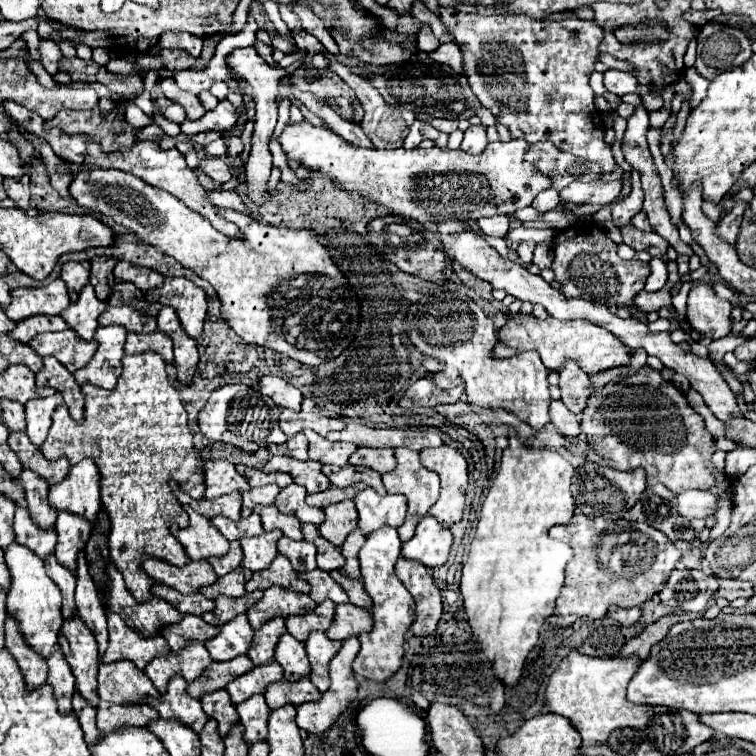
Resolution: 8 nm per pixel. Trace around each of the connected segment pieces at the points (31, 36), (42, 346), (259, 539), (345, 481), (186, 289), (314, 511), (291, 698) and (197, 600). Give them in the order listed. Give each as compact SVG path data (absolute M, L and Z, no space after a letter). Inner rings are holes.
M28 30L22 34L22 38L26 41L27 48L33 60L40 61L38 52L39 37L36 30Z
M66 328L62 332L40 332L34 340L30 340L30 346L40 356L54 356L58 362L62 362L70 372L76 372L88 358L92 358L92 352L96 352L96 340L82 340L72 328Z
M272 530L272 532L264 532L260 536L244 536L240 540L242 550L244 550L244 558L242 558L242 566L248 570L264 570L264 566L270 566L270 562L276 558L278 550L276 550L276 542L280 538L280 530Z
M322 466L322 472L330 478L330 482L334 486L340 486L340 488L346 488L350 484L356 484L356 482L366 482L368 486L372 486L378 494L386 494L386 488L382 484L382 476L370 468L364 468L364 466Z
M180 276L180 278L168 278L160 288L152 288L146 292L148 302L160 302L168 304L176 310L182 328L188 336L196 338L202 332L204 318L206 318L206 306L208 298L204 290L194 286L192 280Z
M290 484L286 488L280 490L280 494L276 496L276 508L284 514L292 514L296 518L300 518L300 522L310 522L310 524L320 524L324 522L324 512L320 508L312 508L304 502L306 498L306 490L300 484Z
M298 678L296 682L276 680L276 682L268 684L264 698L266 698L268 706L274 710L284 704L298 706L300 702L316 700L316 698L320 698L320 692L316 690L316 686L312 686L312 682L308 678Z
M156 582L152 586L152 594L154 596L160 596L168 602L172 602L172 606L176 606L176 610L180 610L182 614L184 612L190 612L190 614L196 614L200 616L202 612L208 612L212 610L214 606L214 600L206 598L202 592L192 592L192 594L182 594L178 590L172 590L170 586L164 586L162 582Z

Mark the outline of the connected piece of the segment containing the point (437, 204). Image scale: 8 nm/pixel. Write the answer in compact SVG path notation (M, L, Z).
M302 120L298 124L288 122L280 136L274 136L282 150L286 152L288 160L300 162L306 170L326 174L332 182L340 184L346 192L356 192L378 206L388 208L396 216L402 216L404 220L416 220L424 226L448 222L448 220L480 220L490 218L498 214L512 214L520 208L526 208L532 204L532 200L546 188L552 186L550 178L544 176L536 166L524 160L524 152L530 148L526 140L496 140L490 142L482 154L466 154L464 150L450 150L450 148L396 148L396 150L378 150L378 148L362 148L356 146L330 128L312 126L308 120Z

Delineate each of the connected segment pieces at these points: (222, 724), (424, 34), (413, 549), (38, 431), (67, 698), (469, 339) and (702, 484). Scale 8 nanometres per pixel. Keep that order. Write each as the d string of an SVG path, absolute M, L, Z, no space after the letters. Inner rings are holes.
M216 690L216 692L210 692L210 694L202 694L200 704L202 704L204 712L218 722L218 734L220 736L226 736L230 726L234 722L238 722L236 706L228 698L226 690Z
M422 24L417 35L417 47L424 52L432 52L440 46L440 41L434 36L431 28L427 24Z
M426 514L418 522L414 536L402 544L402 556L418 560L428 568L436 568L446 564L450 544L452 544L450 528L444 528L436 518Z
M60 392L48 398L34 398L26 402L26 434L28 438L32 438L36 446L42 446L52 424L52 412L60 402L62 402Z
M58 646L46 658L46 662L48 662L48 684L52 684L52 688L54 688L58 708L60 708L60 712L68 712L68 710L72 710L72 694L74 694L72 670Z
M444 292L444 296L424 294L424 300L408 306L404 326L408 340L422 354L432 356L446 366L432 374L438 388L444 388L444 384L454 386L460 378L468 386L468 402L484 408L510 410L534 430L540 430L550 422L548 404L552 398L548 390L548 370L542 366L540 356L536 352L518 352L504 360L490 358L500 342L498 332L494 322L468 296L460 296L460 292Z
M644 366L640 372L632 374L622 382L610 382L598 392L594 392L586 408L582 410L582 432L588 436L590 442L596 442L600 450L604 450L604 460L610 468L616 470L636 470L644 468L648 486L662 482L674 494L680 494L690 488L708 490L714 486L714 464L712 454L716 450L712 436L704 430L704 420L698 412L692 410L686 396L666 382L658 370Z

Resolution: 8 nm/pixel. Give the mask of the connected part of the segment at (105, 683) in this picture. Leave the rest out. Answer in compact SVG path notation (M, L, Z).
M116 660L100 664L98 696L106 702L140 702L148 694L158 694L150 678L138 670L130 660Z

